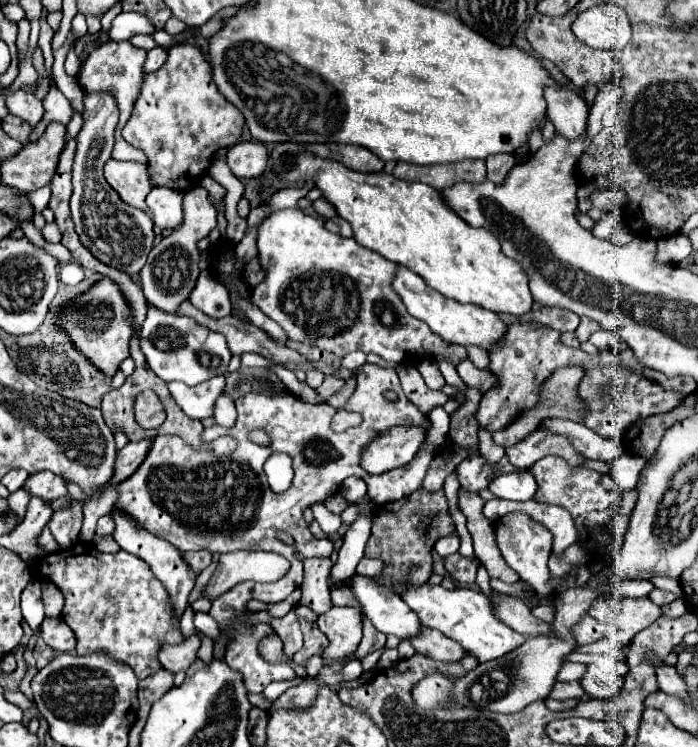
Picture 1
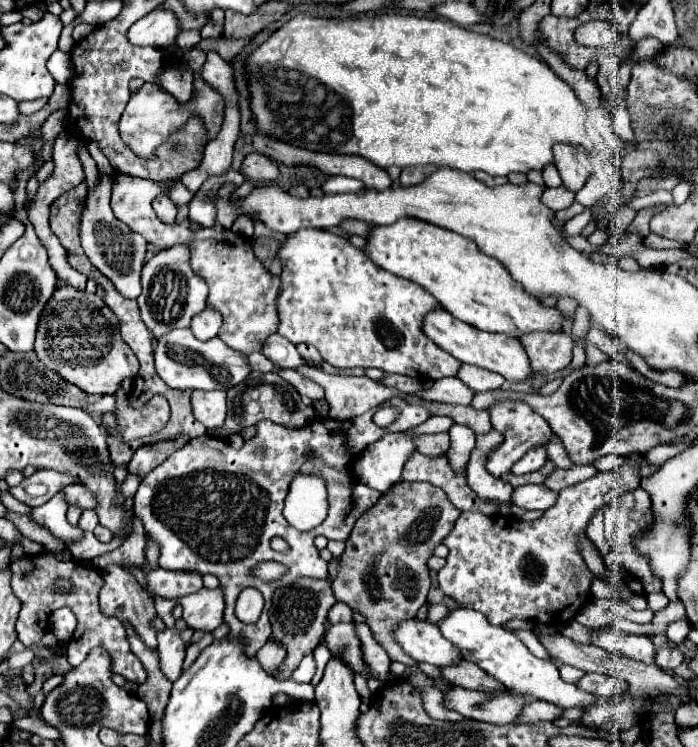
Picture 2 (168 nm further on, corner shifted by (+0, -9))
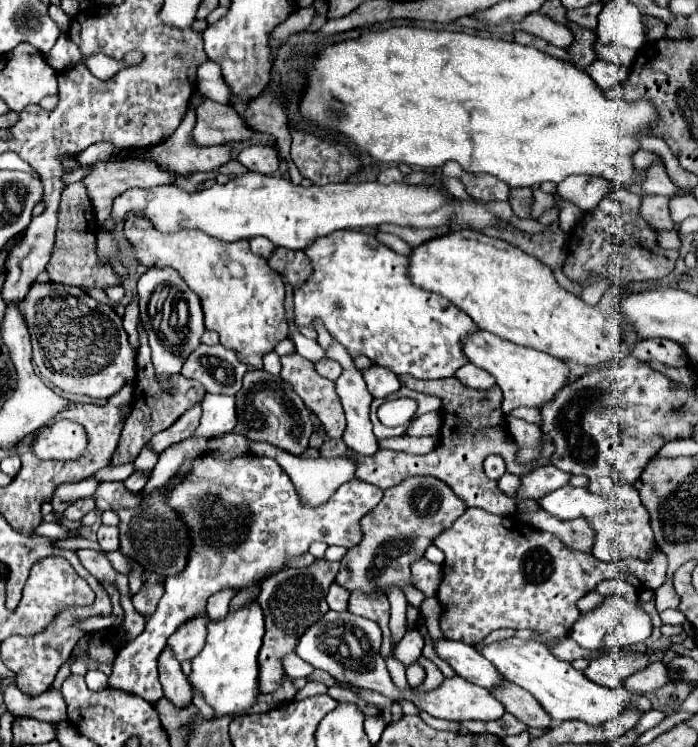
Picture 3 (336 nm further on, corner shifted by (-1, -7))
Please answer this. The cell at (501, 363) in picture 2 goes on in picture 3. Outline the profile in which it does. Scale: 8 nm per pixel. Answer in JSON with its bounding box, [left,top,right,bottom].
[463,330,569,414]

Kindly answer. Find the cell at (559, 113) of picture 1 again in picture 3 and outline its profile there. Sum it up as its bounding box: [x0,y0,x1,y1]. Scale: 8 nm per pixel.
[557,176,613,212]

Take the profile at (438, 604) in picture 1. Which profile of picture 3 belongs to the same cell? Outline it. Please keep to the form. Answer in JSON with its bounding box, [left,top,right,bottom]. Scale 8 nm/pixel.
[479,638,651,724]

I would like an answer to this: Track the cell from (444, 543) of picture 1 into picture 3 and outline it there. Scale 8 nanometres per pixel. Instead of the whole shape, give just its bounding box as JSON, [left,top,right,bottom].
[411,558,443,596]

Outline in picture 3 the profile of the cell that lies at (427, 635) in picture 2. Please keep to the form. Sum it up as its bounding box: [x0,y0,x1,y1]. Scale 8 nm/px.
[433,640,505,690]

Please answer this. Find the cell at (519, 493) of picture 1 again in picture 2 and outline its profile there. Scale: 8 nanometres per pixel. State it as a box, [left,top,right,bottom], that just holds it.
[512,484,558,510]

